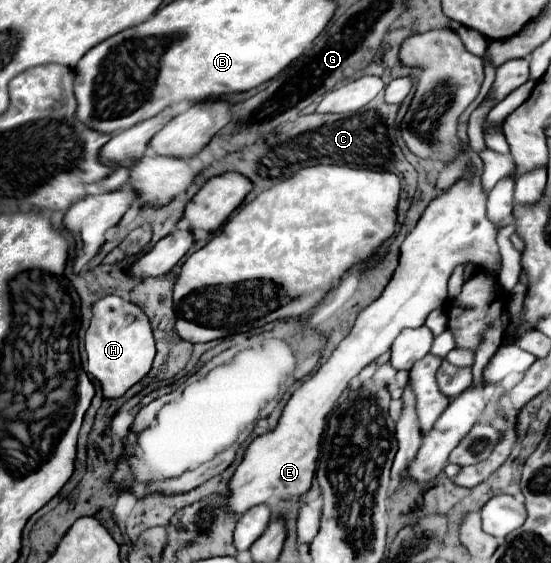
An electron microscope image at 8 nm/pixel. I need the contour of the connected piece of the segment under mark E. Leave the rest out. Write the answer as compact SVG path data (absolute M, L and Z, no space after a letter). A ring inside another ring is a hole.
M485 62L484 73L485 79L479 96L460 116L457 131L464 151L470 154L475 174L471 178L459 180L449 190L443 190L439 196L431 200L431 204L425 208L413 232L401 244L399 266L391 282L379 296L379 300L375 300L365 310L361 310L351 332L339 342L339 346L333 350L329 360L317 372L305 378L305 382L291 394L291 398L287 400L281 412L277 428L263 436L253 438L253 442L247 446L241 464L237 466L237 470L227 482L227 490L229 490L227 512L231 516L241 518L249 508L257 504L273 502L273 500L289 500L309 490L317 466L319 442L327 418L337 408L341 394L345 392L349 382L355 376L359 376L359 372L365 366L373 364L381 354L385 354L391 348L393 340L403 328L423 326L429 312L445 304L447 280L455 270L455 266L463 262L471 262L475 266L487 266L487 268L491 266L497 272L501 270L501 256L495 242L497 228L485 216L487 190L483 190L481 186L483 160L470 150L467 135L469 116L490 90L496 69Z

